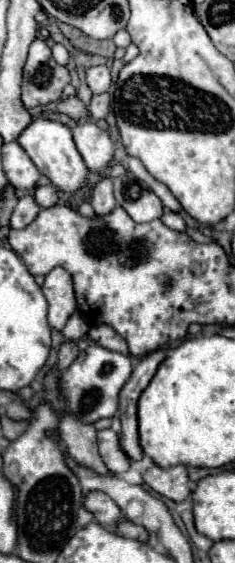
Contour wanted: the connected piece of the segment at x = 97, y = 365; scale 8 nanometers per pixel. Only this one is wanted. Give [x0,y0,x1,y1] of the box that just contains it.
[62,344,130,422]

